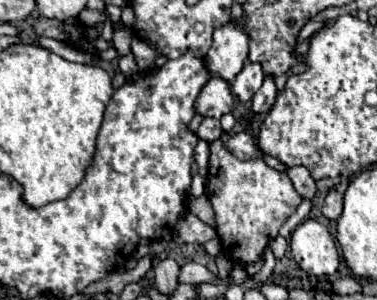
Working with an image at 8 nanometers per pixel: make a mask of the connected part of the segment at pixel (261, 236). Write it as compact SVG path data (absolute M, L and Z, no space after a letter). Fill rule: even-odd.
M241 124L219 140L211 142L209 174L207 174L207 196L217 216L217 236L223 246L223 254L233 262L259 260L265 246L277 236L283 222L297 210L303 198L295 192L285 172L269 168L261 158L239 160L223 148L223 142L241 130Z

